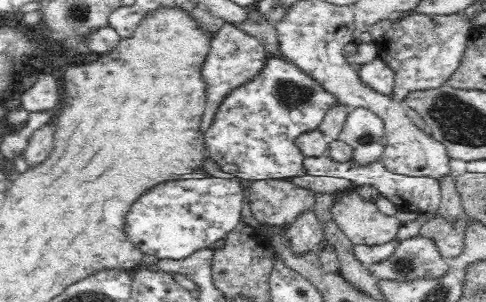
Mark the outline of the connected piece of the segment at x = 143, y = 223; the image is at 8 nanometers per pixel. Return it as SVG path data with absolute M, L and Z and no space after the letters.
M206 176L203 179L178 179L167 181L148 189L128 210L124 233L143 254L154 255L158 259L181 260L196 250L209 248L212 243L225 239L240 223L244 193L238 180L234 178L217 178Z

